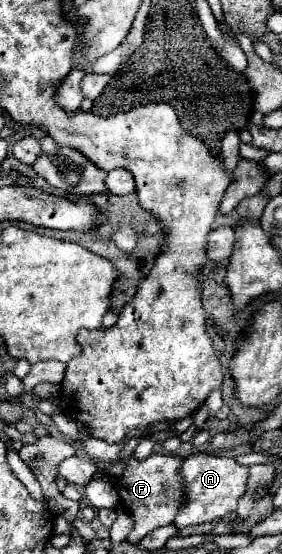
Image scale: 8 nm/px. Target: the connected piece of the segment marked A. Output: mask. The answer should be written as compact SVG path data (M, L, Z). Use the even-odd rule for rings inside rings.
M196 453L182 461L180 475L184 481L184 493L182 493L182 505L178 509L174 523L178 529L184 529L190 525L218 521L224 515L234 513L238 499L246 491L248 467L238 465L232 457L214 457L214 455L206 455L206 453Z

